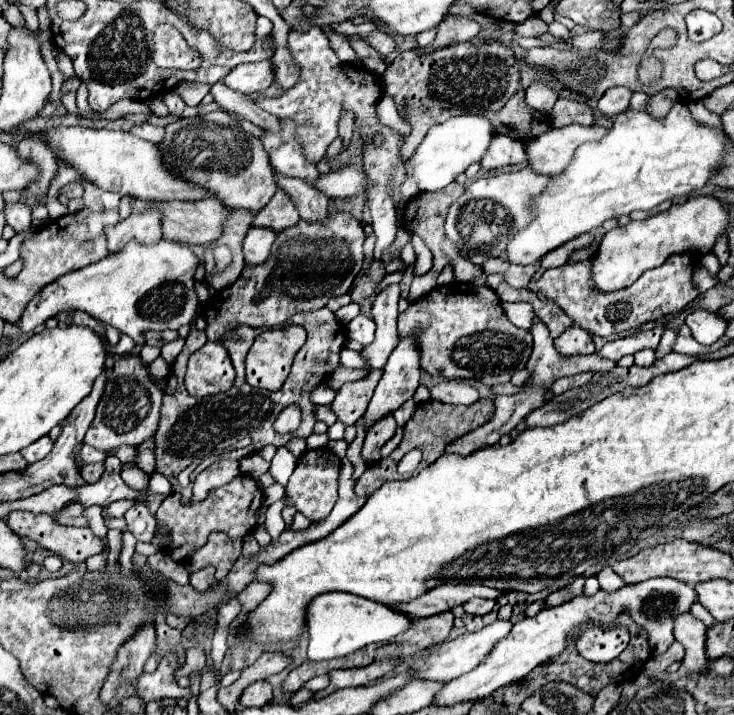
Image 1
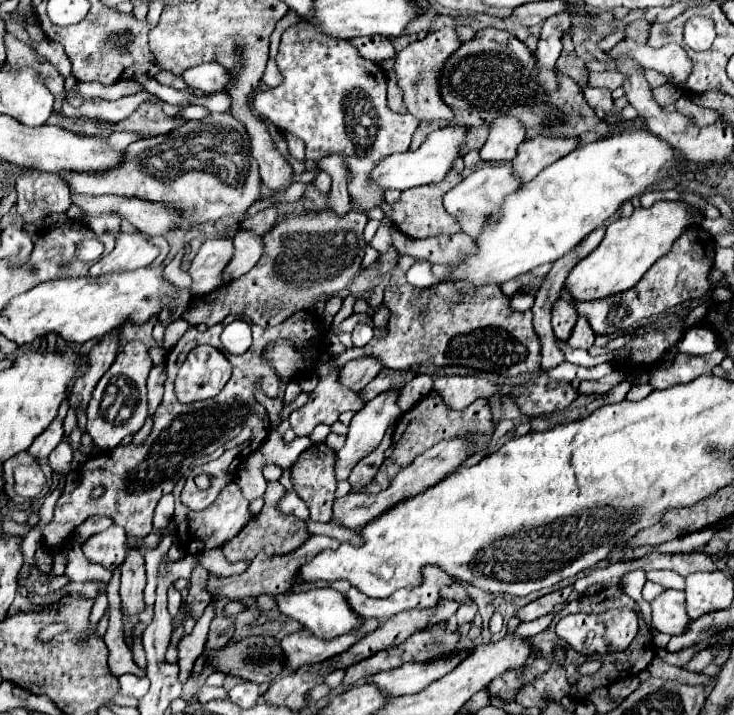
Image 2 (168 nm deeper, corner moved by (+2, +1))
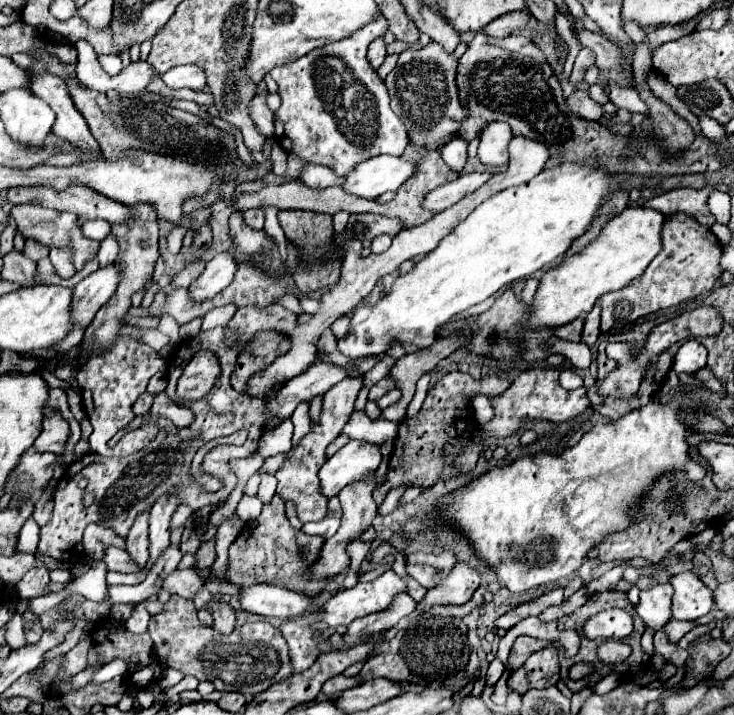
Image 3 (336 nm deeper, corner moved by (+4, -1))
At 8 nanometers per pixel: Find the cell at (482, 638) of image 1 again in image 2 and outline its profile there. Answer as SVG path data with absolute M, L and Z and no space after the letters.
M467 653L451 655L451 659L439 659L431 663L405 663L397 669L377 673L367 679L367 683L379 687L383 695L399 697L407 693L419 693L423 687L433 683L435 679L447 675L451 669L457 667L459 661L463 661Z

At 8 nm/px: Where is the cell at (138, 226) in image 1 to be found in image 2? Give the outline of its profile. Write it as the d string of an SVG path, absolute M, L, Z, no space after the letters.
M121 233L117 237L115 249L107 257L97 261L89 269L89 275L99 277L107 275L109 271L133 271L139 267L147 267L157 255L159 247L151 245L145 233L133 233L133 235Z

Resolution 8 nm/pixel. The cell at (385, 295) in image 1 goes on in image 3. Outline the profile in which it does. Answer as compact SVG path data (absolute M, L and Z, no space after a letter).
M345 377L341 383L331 387L323 395L323 409L321 409L319 425L311 425L311 433L305 435L299 445L291 447L283 467L275 473L275 477L279 481L277 483L277 493L285 501L291 499L297 505L297 517L299 517L301 523L321 521L327 515L327 501L329 499L325 499L325 495L321 493L321 483L319 483L317 473L323 467L323 463L327 461L327 455L325 455L327 445L341 433L343 425L347 423L349 415L353 413L353 403L355 403L361 389L363 389L363 377Z

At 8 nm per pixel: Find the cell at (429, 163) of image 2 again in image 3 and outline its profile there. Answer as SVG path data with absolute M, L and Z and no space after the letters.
M377 155L357 165L345 179L343 189L357 197L377 199L387 191L395 193L413 173L417 173L413 161L395 155Z

